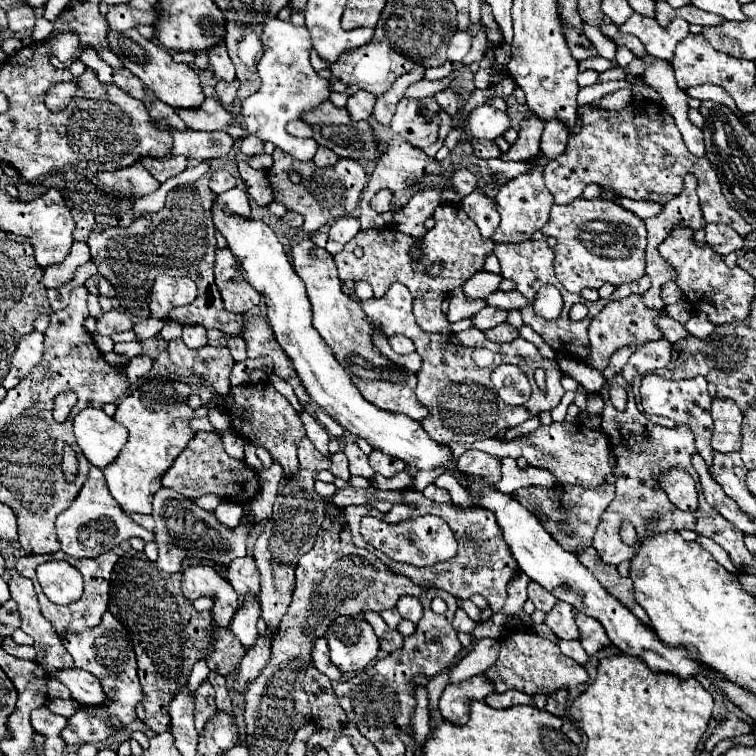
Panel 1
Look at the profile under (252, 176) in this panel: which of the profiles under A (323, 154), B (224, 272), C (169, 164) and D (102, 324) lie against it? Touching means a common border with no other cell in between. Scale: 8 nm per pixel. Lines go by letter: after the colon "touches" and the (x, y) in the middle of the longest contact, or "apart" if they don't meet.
A: apart
B: apart
C: apart
D: apart

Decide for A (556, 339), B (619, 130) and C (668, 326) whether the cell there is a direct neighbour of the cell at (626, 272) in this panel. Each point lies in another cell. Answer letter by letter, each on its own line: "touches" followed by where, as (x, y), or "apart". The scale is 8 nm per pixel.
A: touches (570, 291)
B: touches (567, 203)
C: apart

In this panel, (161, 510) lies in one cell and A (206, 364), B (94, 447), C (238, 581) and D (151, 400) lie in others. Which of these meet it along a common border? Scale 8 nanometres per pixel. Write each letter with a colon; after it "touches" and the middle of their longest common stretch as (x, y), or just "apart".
A: apart
B: apart
C: touches (237, 557)
D: touches (152, 499)

